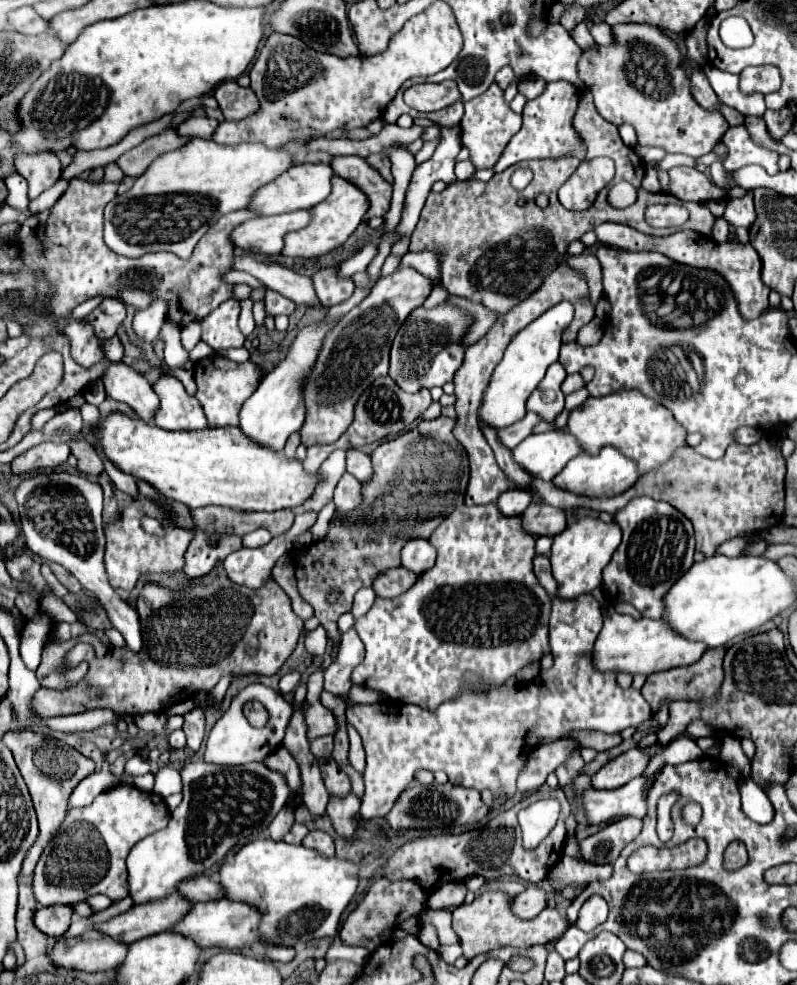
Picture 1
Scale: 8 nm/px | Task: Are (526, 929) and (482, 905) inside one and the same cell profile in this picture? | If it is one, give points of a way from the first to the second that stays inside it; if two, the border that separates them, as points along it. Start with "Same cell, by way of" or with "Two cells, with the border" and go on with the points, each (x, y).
Same cell, by way of (504, 915)

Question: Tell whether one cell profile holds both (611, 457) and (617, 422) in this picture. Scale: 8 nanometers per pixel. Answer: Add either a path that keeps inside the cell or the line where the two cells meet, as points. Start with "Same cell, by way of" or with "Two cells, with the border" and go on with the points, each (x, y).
Two cells, with the border (582, 451), (591, 454), (591, 456), (596, 456), (604, 447), (618, 448), (626, 457), (631, 457), (631, 460), (638, 464), (640, 477)

